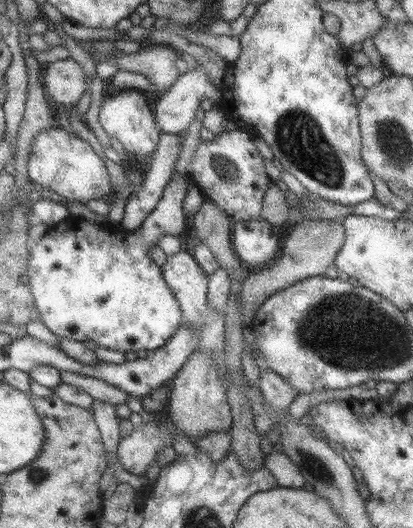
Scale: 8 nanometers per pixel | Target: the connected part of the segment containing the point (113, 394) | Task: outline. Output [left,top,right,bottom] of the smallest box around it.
[61,371,134,405]

